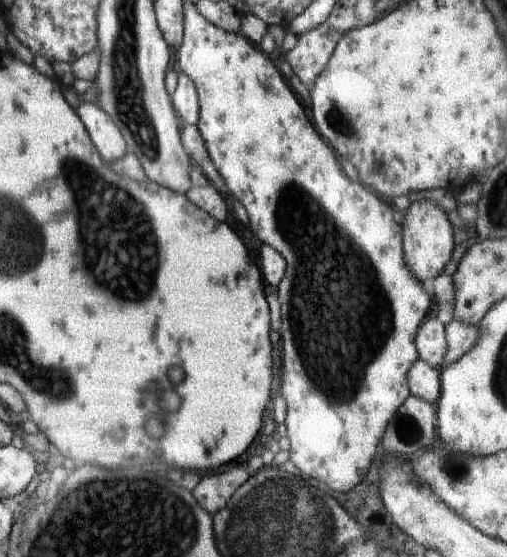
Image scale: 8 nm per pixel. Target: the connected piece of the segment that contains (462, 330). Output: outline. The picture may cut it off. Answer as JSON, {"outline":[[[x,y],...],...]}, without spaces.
{"outline":[[[452,320],[444,327],[446,332],[446,351],[443,357],[444,367],[458,361],[468,353],[478,341],[478,325],[469,326],[462,322]]]}

